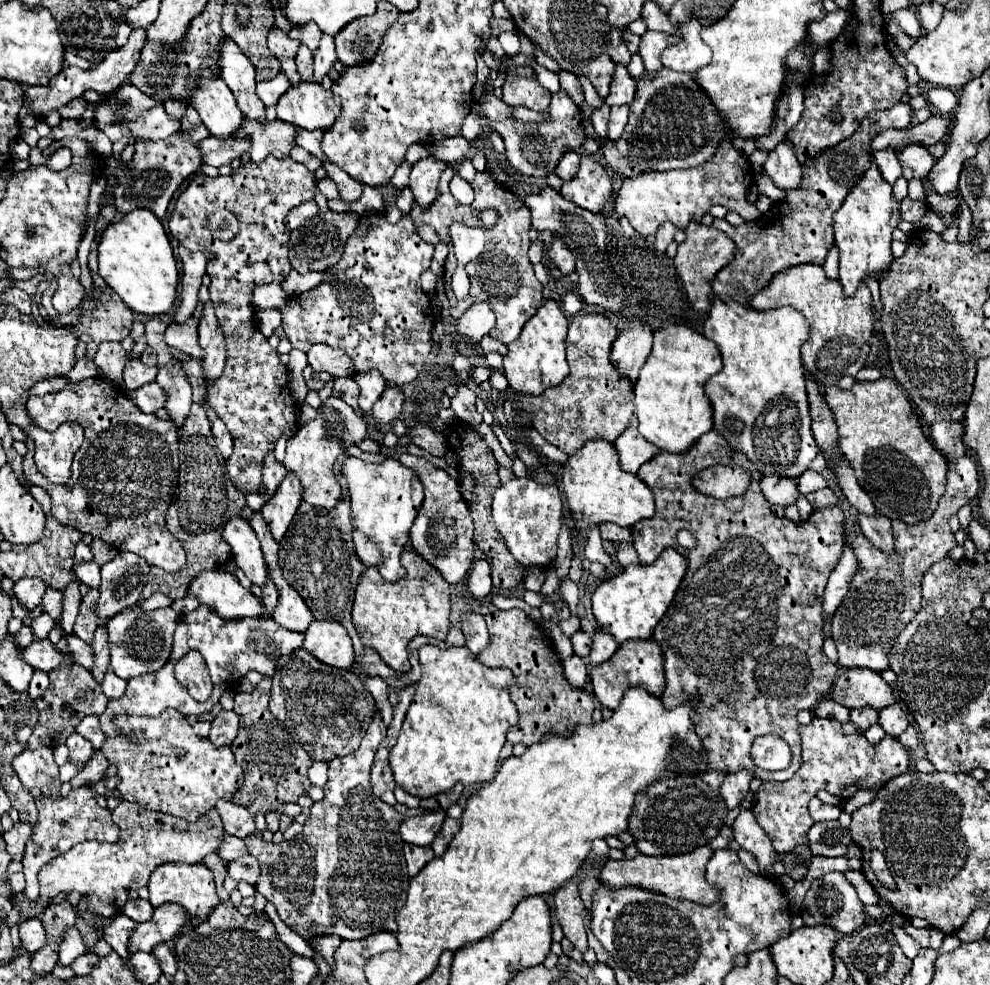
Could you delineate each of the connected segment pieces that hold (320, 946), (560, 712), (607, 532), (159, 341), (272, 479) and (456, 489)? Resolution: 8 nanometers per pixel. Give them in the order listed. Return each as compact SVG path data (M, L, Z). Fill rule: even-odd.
M316 935L310 939L310 945L314 947L316 953L320 953L326 959L330 969L334 969L334 951L338 949L340 941L342 939L338 935Z
M498 609L486 615L486 623L490 631L490 643L478 655L478 659L488 667L506 667L516 677L510 697L518 707L520 719L516 723L518 727L514 725L506 735L510 743L532 745L534 741L542 739L542 733L550 733L550 729L562 729L562 733L566 733L566 729L572 729L572 725L594 723L594 699L584 689L576 689L564 679L562 661L538 623L534 623L522 609Z
M602 523L599 529L603 540L632 542L630 530L614 523Z
M152 317L146 323L146 341L148 341L148 347L158 355L158 365L164 365L166 361L174 359L174 355L170 353L164 341L164 331L166 331L166 323L158 317Z
M270 449L270 451L266 453L266 461L264 461L264 471L262 471L262 473L264 473L264 475L262 475L262 485L260 485L260 489L266 489L266 491L268 491L268 497L272 497L274 491L278 489L280 481L288 475L288 471L284 469L284 463L276 461L274 449Z
M402 453L400 463L416 471L420 481L424 483L424 503L418 511L418 517L410 529L410 541L416 553L420 553L430 565L434 565L442 577L448 583L458 583L460 575L466 575L466 561L474 561L474 525L470 517L468 503L462 499L460 485L440 467L436 467L432 461L412 455L412 453ZM454 561L454 567L452 567Z

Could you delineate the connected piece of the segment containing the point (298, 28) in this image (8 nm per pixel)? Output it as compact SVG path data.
M304 23L304 25L290 25L290 33L288 35L292 39L298 39L300 43L308 45L314 51L318 47L318 41L320 41L322 31L314 23Z

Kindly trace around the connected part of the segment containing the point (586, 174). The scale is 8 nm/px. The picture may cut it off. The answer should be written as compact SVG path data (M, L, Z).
M582 153L578 175L570 183L564 183L560 193L568 201L574 201L578 207L598 213L612 195L612 177L608 167Z

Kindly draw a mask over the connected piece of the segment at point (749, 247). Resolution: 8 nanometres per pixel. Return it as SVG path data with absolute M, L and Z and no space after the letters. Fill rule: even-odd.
M898 103L888 111L870 113L852 137L838 143L836 147L826 149L816 157L816 161L804 167L800 187L790 191L786 199L782 203L776 203L766 215L760 215L756 221L752 221L750 229L746 229L746 223L730 225L726 219L714 219L712 225L720 231L726 231L726 235L736 243L734 261L726 265L712 281L714 293L718 297L744 301L748 295L760 291L772 279L772 275L780 273L786 267L800 263L824 263L828 249L834 245L832 215L838 205L842 205L846 193L854 187L854 181L858 181L858 177L870 163L870 153L862 153L862 145L866 145L866 141L870 141L870 137L878 133L878 129L906 129L910 121L912 109L908 103Z

